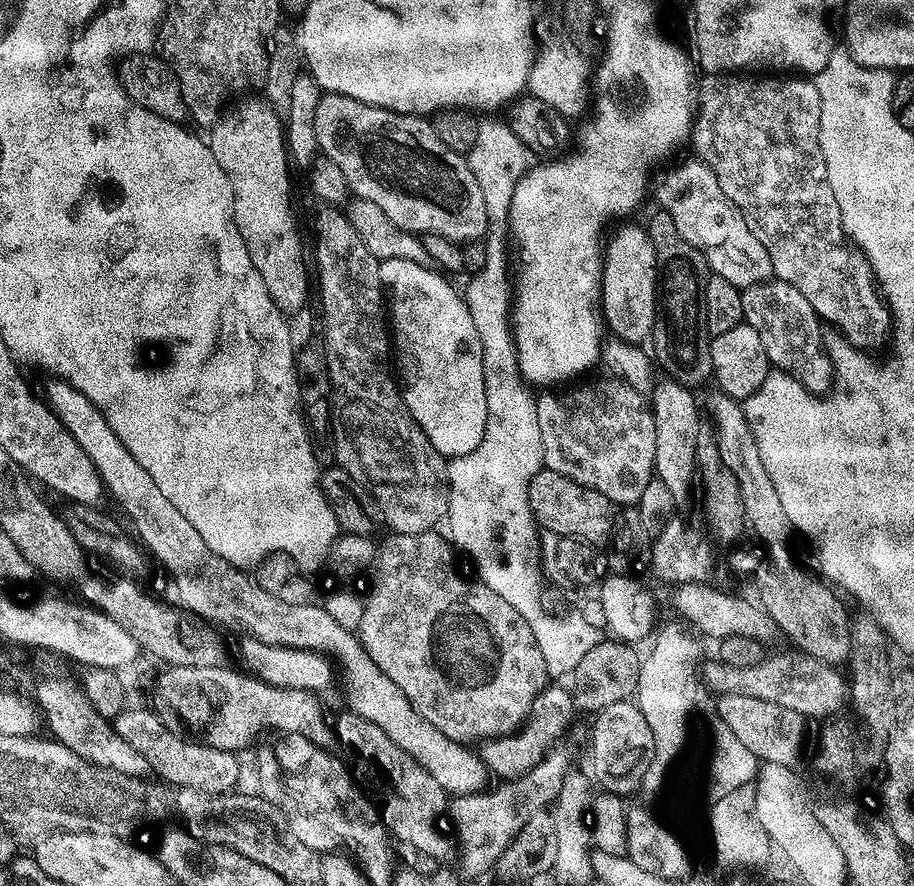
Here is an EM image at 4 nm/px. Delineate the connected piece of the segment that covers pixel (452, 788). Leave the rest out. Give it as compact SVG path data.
M286 604L271 613L272 616L280 615L288 620L288 629L284 631L285 644L294 649L322 652L335 663L340 662L344 666L346 680L350 686L349 709L356 716L366 718L379 726L392 742L415 758L445 792L452 796L468 796L487 787L488 771L479 755L475 751L470 752L466 749L469 747L463 743L446 737L436 726L427 722L426 718L418 715L402 690L399 690L386 674L382 674L377 663L367 654L359 637L339 626L323 605Z

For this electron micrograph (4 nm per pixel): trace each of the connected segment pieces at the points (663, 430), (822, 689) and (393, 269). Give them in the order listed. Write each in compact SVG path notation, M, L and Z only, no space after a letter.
M663 377L653 385L650 407L655 426L655 477L664 482L676 502L682 502L697 479L694 446L698 446L698 430L702 426L701 409L696 409L689 387L671 377Z
M789 648L774 655L768 654L754 666L734 668L719 660L708 661L702 668L703 683L715 693L740 694L751 696L752 699L765 700L779 704L798 712L807 719L822 718L837 715L849 699L849 683L847 677L837 667L823 663L818 658L810 656L797 648Z
M381 260L380 261L380 282L386 289L386 300L390 305L390 340L394 345L394 356L400 359L400 372L404 375L404 384L402 380L402 392L406 397L408 405L408 413L415 417L418 426L424 429L426 438L430 438L430 442L434 446L434 450L438 450L445 458L453 458L460 455L468 455L475 450L483 441L483 431L486 428L486 389L483 381L483 346L479 340L478 330L474 326L474 318L470 316L470 310L465 304L465 297L455 292L443 280L443 275L438 276L437 271L422 266L415 265L414 262L406 260Z

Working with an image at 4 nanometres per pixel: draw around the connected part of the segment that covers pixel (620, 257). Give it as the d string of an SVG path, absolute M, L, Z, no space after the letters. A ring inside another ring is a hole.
M624 224L609 242L607 239L601 265L600 310L607 325L609 322L624 330L622 338L626 341L640 344L651 337L656 321L658 271L656 251L643 225Z

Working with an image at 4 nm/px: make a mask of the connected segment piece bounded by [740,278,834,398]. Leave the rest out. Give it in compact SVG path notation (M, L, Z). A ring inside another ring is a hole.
M775 278L743 289L740 297L743 323L758 330L758 338L762 338L762 348L766 350L769 365L775 371L792 376L815 397L831 393L834 387L832 360L824 340L825 329L814 306L810 306L810 302L806 302L806 298L802 298L794 286Z

